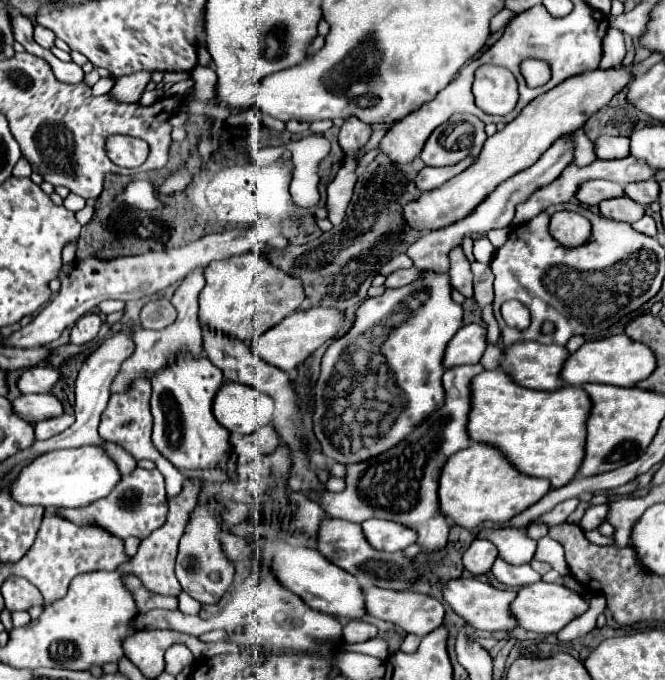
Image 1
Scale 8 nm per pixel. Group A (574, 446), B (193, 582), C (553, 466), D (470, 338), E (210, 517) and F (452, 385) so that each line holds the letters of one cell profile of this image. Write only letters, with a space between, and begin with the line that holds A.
A C
B E
D
F

